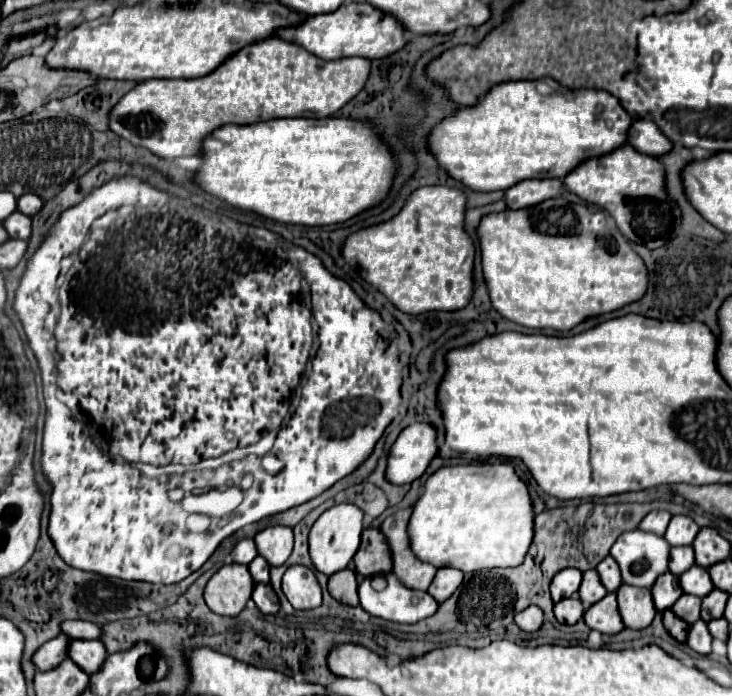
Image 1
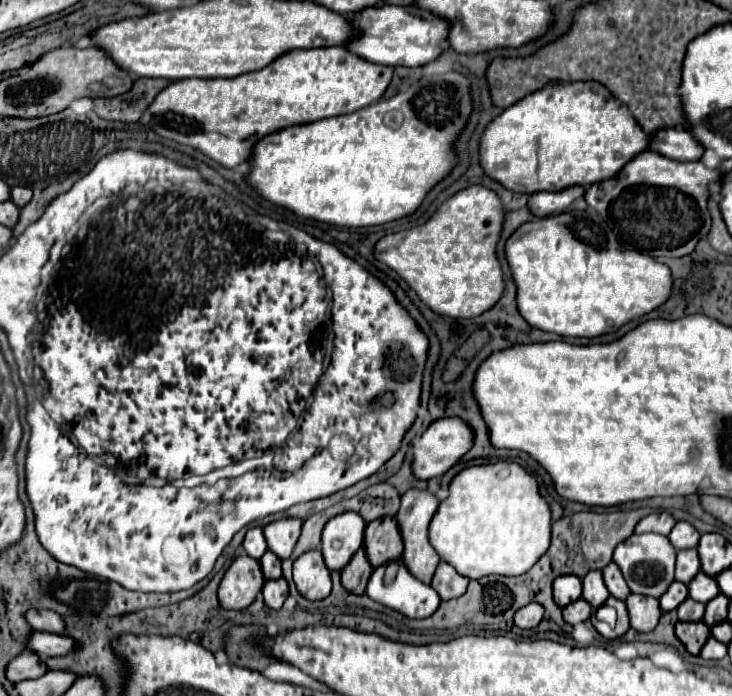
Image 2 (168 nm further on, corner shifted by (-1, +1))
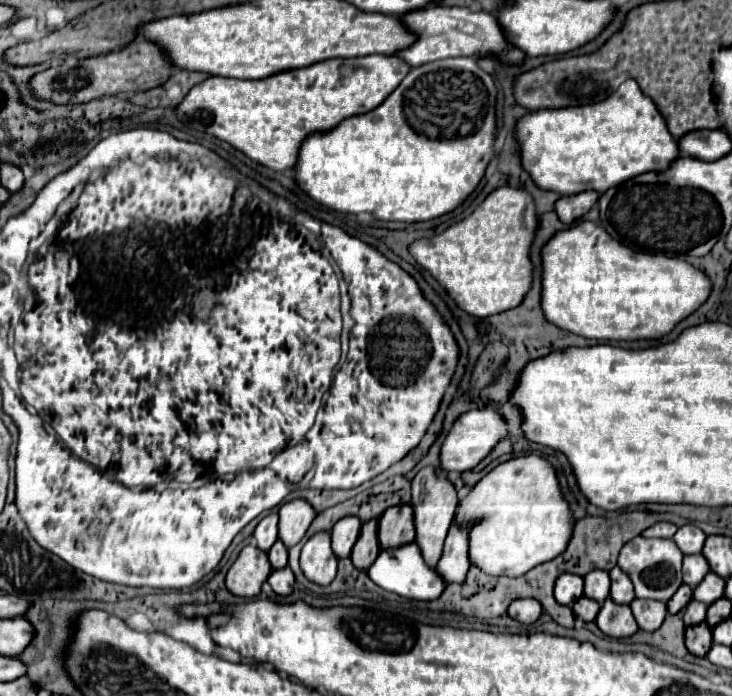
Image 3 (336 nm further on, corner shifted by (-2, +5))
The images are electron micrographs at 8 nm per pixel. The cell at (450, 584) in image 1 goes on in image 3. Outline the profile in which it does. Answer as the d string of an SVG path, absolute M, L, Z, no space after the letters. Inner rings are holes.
M456 525L450 527L450 533L444 543L444 553L436 565L436 573L444 579L444 583L462 583L468 575L468 535L464 529Z

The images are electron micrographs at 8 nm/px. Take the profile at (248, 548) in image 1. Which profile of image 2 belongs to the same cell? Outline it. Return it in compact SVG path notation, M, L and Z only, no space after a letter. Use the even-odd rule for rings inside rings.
M253 527L253 529L247 531L245 541L243 541L243 549L253 559L261 559L263 557L263 553L267 551L267 541L265 541L265 535L263 535L261 527Z

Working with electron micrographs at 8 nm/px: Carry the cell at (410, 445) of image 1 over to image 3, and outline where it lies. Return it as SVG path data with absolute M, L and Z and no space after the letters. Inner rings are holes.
M482 409L482 411L468 411L462 413L454 423L450 433L444 437L442 447L440 447L440 469L444 471L468 471L474 469L490 451L492 447L508 433L506 423L496 411Z

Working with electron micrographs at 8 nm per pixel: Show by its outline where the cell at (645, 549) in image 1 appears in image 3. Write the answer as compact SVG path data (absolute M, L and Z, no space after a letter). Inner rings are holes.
M642 535L634 537L628 541L618 557L618 567L630 577L634 583L636 597L642 599L658 599L658 601L668 601L676 589L682 585L682 551L678 545L674 545L674 539L646 539Z

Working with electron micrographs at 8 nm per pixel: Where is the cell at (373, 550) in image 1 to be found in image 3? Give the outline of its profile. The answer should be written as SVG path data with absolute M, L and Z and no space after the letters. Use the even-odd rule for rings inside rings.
M410 505L386 509L378 519L380 549L396 549L414 541L414 511Z

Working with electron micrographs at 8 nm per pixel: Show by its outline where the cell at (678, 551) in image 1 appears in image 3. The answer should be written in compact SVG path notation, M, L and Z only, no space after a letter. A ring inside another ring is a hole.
M698 553L698 555L686 555L684 557L684 567L682 567L682 577L684 577L684 583L690 585L690 587L696 587L704 575L710 571L708 567L708 561Z

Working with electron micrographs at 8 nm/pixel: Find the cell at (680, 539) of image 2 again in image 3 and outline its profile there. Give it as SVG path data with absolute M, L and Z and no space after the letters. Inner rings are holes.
M682 525L676 535L674 535L676 545L680 547L680 551L684 555L692 555L692 553L700 553L706 541L706 533L694 525Z

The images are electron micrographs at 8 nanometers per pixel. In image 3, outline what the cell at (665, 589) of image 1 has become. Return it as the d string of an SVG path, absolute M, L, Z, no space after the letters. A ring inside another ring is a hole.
M682 585L674 595L672 599L666 603L668 605L668 613L678 613L682 607L688 605L688 601L692 599L692 589L688 585Z

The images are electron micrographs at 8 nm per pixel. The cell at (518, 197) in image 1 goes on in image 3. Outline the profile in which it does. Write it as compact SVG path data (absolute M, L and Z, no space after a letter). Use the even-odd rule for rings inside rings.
M582 191L576 195L560 197L556 201L556 213L558 213L562 223L570 225L574 219L582 217L598 201L598 197L600 197L598 191Z

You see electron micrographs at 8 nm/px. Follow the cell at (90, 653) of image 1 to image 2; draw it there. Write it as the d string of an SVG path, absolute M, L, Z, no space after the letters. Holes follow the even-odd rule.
M33 631L27 641L27 649L37 653L39 657L59 657L65 653L71 653L75 649L75 641L71 641L65 635L45 633L45 631Z

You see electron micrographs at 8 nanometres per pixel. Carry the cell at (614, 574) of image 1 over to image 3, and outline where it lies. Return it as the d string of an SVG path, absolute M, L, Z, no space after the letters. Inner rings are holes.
M614 567L610 571L610 581L612 581L612 589L610 589L610 597L612 601L620 603L620 605L628 605L634 599L634 589L632 589L632 581L628 579L626 573L622 573L620 567Z

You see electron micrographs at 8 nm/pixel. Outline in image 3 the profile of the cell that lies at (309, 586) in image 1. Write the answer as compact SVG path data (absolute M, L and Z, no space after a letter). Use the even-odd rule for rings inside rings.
M316 533L306 541L300 553L300 569L308 581L330 585L336 577L338 559L330 549L330 533Z

